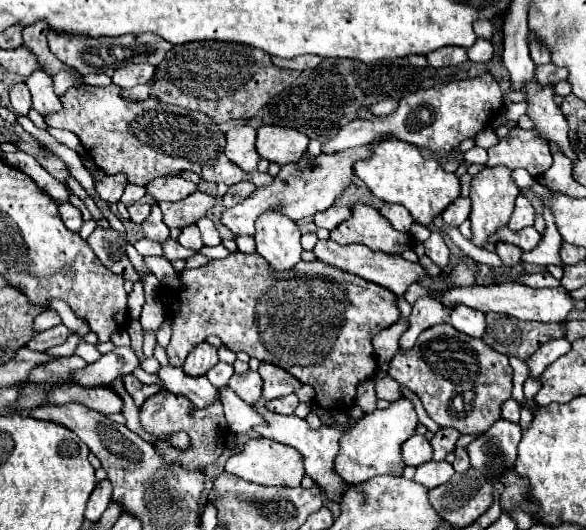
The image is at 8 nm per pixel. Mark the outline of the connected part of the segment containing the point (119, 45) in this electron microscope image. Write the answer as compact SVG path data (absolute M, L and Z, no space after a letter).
M50 29L48 47L64 65L74 67L78 73L106 73L112 77L112 73L126 63L158 65L164 59L164 55L170 51L172 45L154 33L94 39L94 37L86 37L86 35L74 35L74 33L56 33Z

